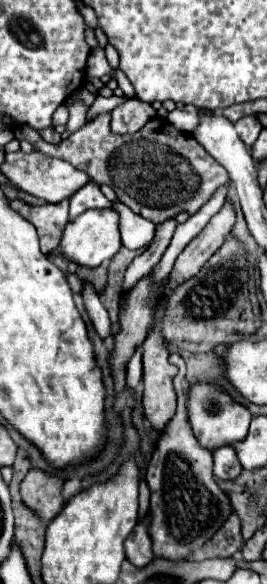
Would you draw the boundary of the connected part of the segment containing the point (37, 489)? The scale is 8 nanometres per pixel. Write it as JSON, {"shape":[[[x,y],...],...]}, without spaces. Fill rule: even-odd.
{"shape":[[[30,470],[20,484],[20,494],[38,520],[48,524],[62,510],[62,480],[42,470]]]}

